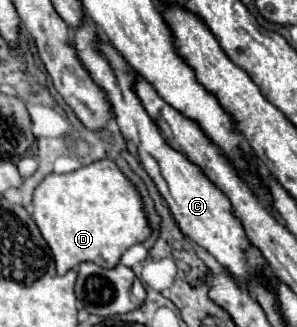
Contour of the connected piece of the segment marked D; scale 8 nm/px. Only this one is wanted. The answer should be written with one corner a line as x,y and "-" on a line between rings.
98,160
70,174
48,174
34,190
32,202
32,216
54,254
58,274
66,274
82,262
114,268
130,246
152,234
138,188
112,160

